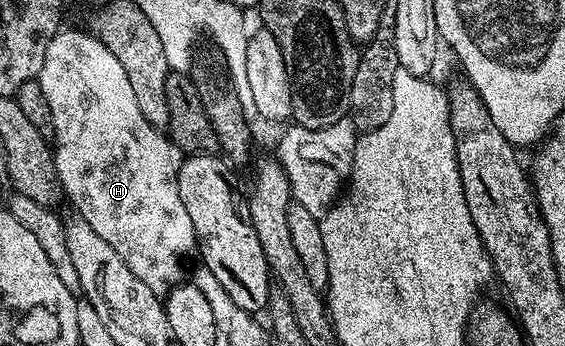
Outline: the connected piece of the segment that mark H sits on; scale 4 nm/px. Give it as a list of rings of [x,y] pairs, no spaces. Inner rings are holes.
[[[68,29],[58,31],[51,45],[47,45],[47,57],[43,61],[43,69],[39,76],[41,88],[47,96],[47,105],[51,105],[51,121],[53,122],[51,143],[57,180],[61,183],[64,198],[73,202],[72,210],[81,215],[83,221],[87,221],[87,225],[91,225],[91,229],[95,229],[95,233],[99,233],[99,237],[103,237],[103,241],[107,241],[108,245],[119,253],[119,257],[123,259],[131,273],[139,277],[144,285],[149,285],[151,290],[165,293],[178,286],[188,276],[185,274],[192,269],[193,259],[195,263],[195,256],[198,254],[195,229],[191,225],[191,217],[187,217],[183,197],[179,197],[177,178],[183,152],[175,146],[172,139],[162,134],[158,128],[152,127],[147,117],[143,117],[143,113],[139,110],[139,101],[135,101],[135,89],[131,89],[131,81],[127,81],[127,72],[124,71],[123,65],[119,65],[119,57],[115,57],[115,53],[111,53],[111,49],[107,49],[107,45],[103,45],[103,41],[99,41],[96,35],[88,30],[85,31],[68,31]]]

